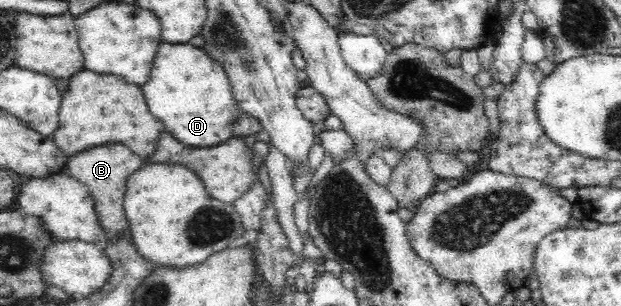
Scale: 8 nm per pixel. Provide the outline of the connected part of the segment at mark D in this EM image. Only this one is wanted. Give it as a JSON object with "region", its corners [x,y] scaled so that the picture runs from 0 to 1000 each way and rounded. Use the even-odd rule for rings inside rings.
{"region":[[[261,137],[229,297],[240,363],[300,480],[337,484],[377,448],[375,405],[386,386],[388,353],[377,327],[369,258],[356,235],[356,206],[343,203],[324,154]]]}

